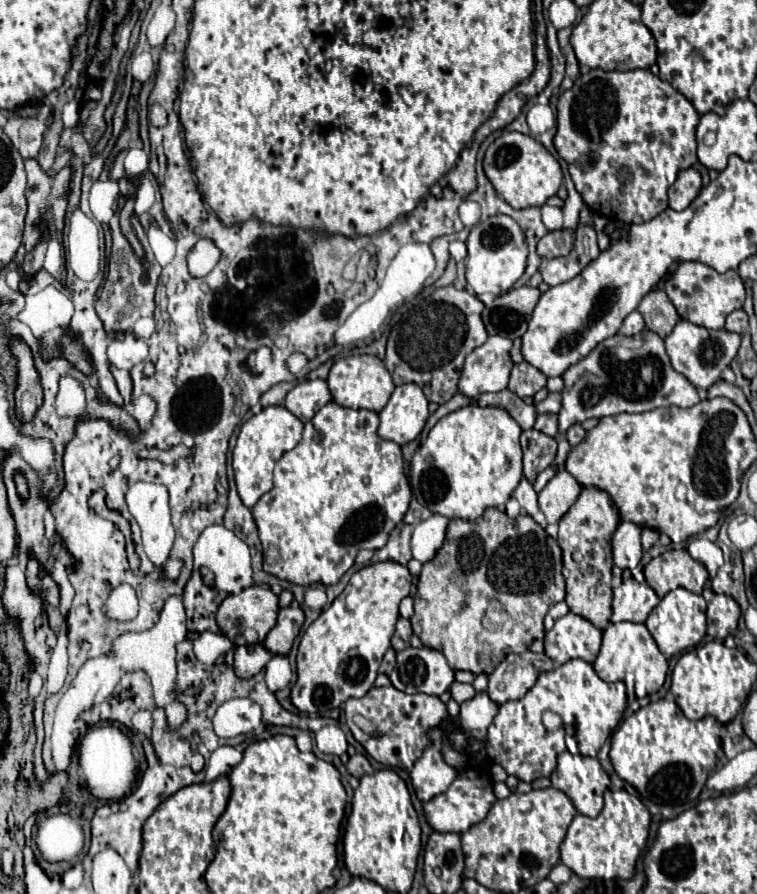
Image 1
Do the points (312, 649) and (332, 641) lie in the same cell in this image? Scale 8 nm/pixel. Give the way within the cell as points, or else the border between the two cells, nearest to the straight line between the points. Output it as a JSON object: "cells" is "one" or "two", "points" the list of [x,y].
{"cells":"one","points":[[319,647]]}

